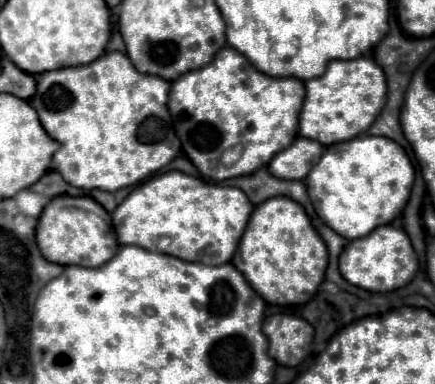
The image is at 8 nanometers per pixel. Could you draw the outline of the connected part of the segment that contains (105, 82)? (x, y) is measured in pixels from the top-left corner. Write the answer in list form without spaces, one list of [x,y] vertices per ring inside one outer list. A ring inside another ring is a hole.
[[[113,51],[101,55],[97,61],[81,67],[63,67],[47,71],[37,79],[37,93],[29,105],[37,111],[47,135],[59,143],[53,155],[53,167],[61,177],[77,189],[117,191],[135,185],[179,155],[181,143],[173,131],[173,121],[167,109],[169,81],[139,73],[125,53]]]

